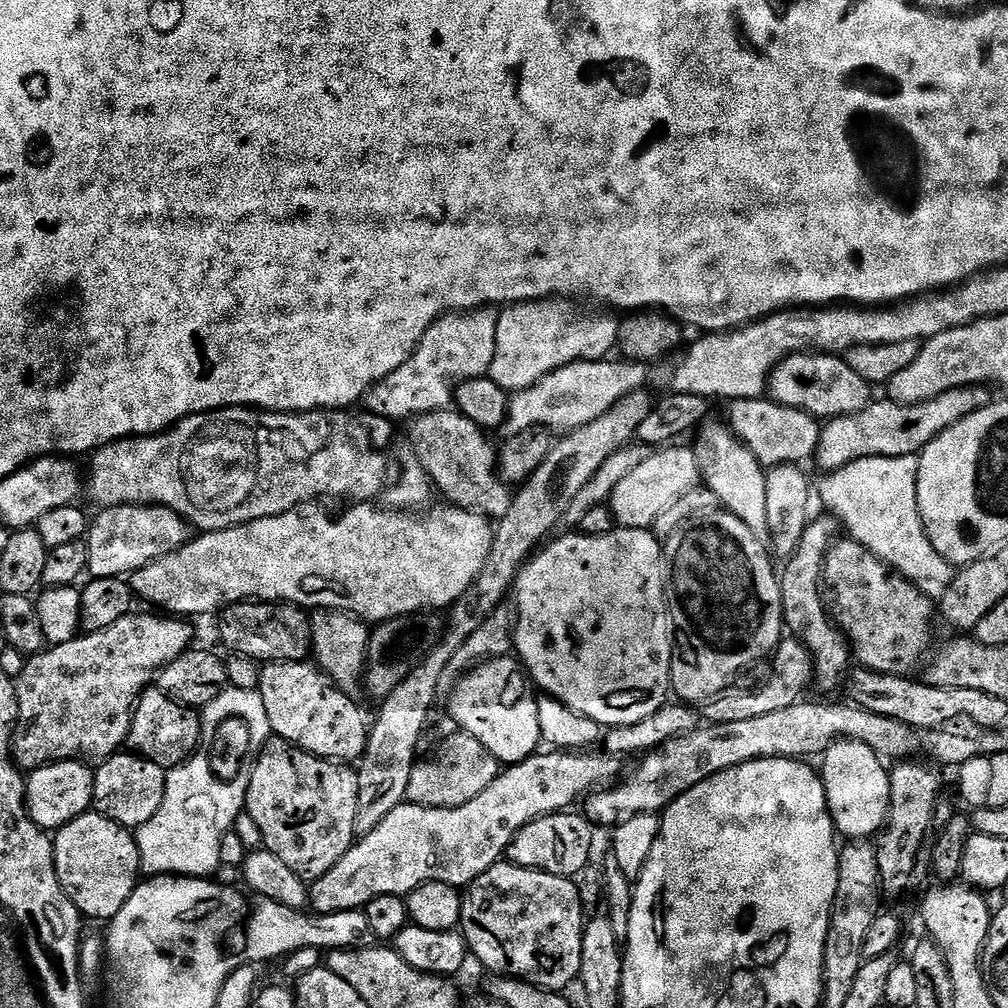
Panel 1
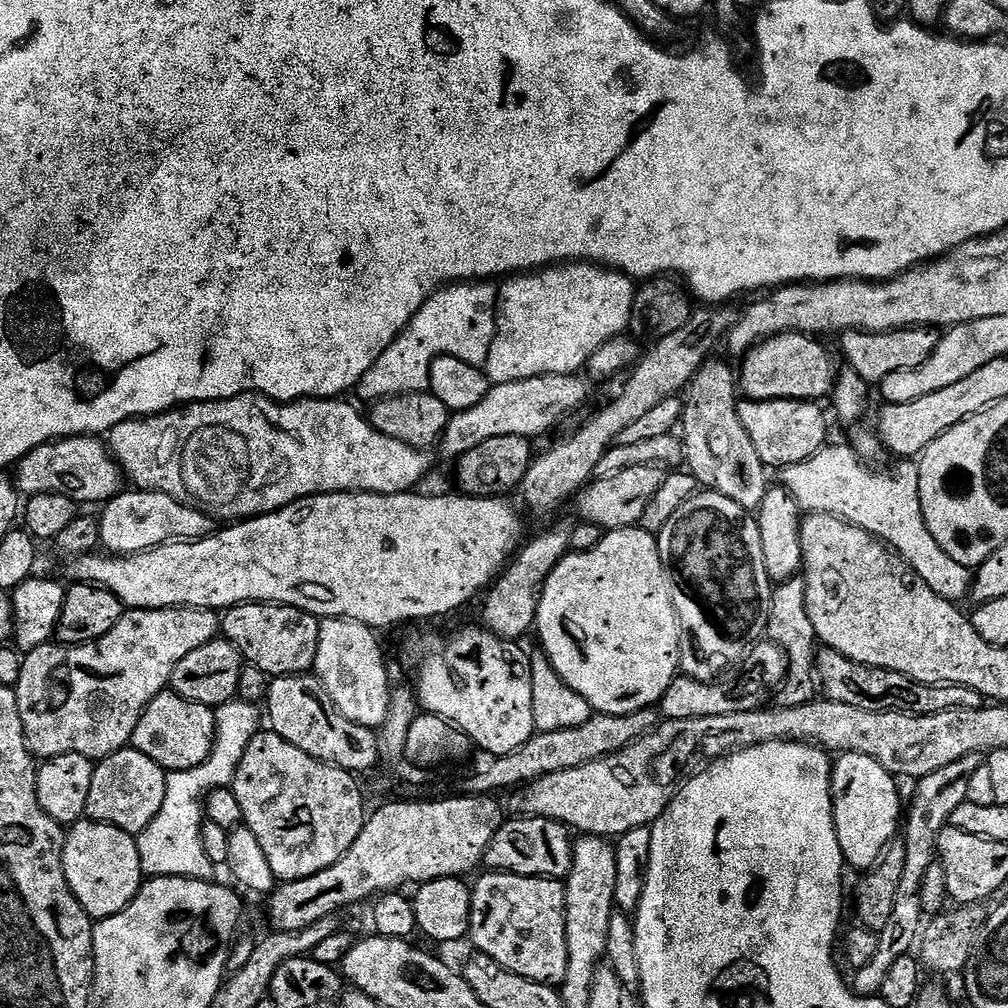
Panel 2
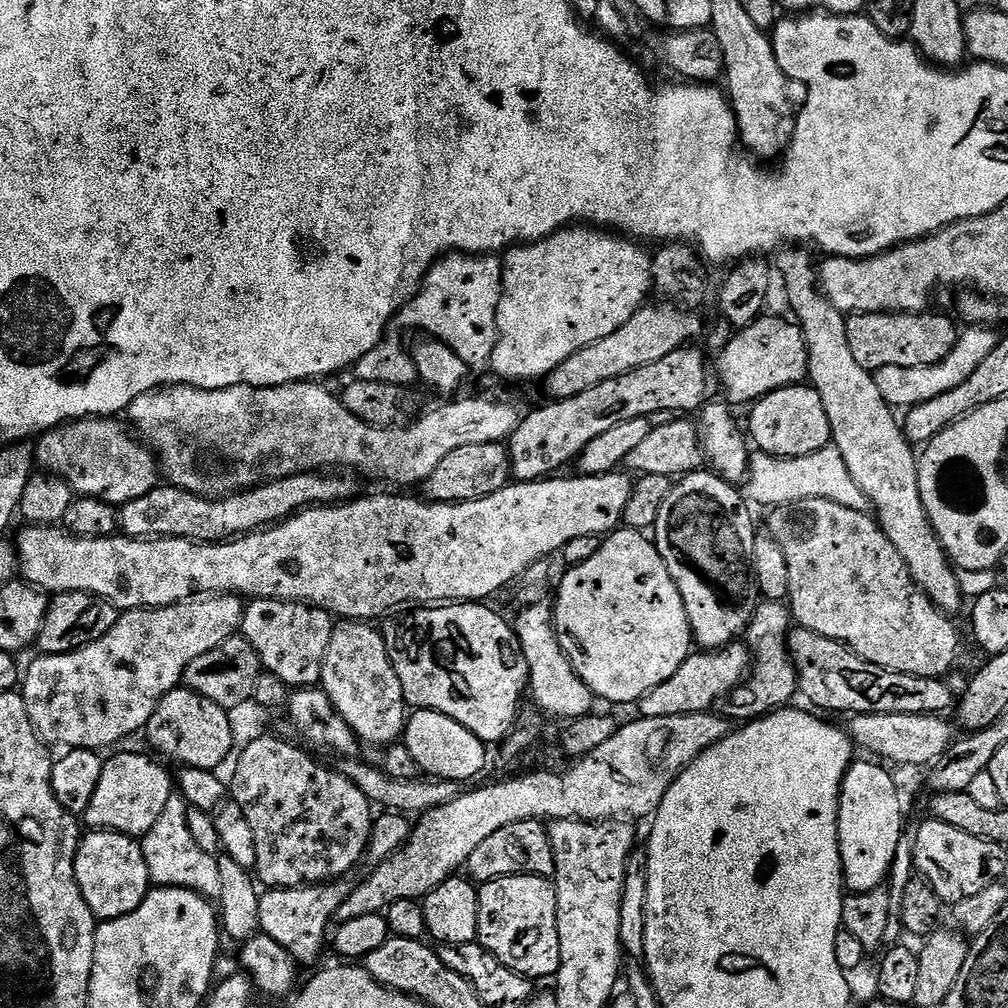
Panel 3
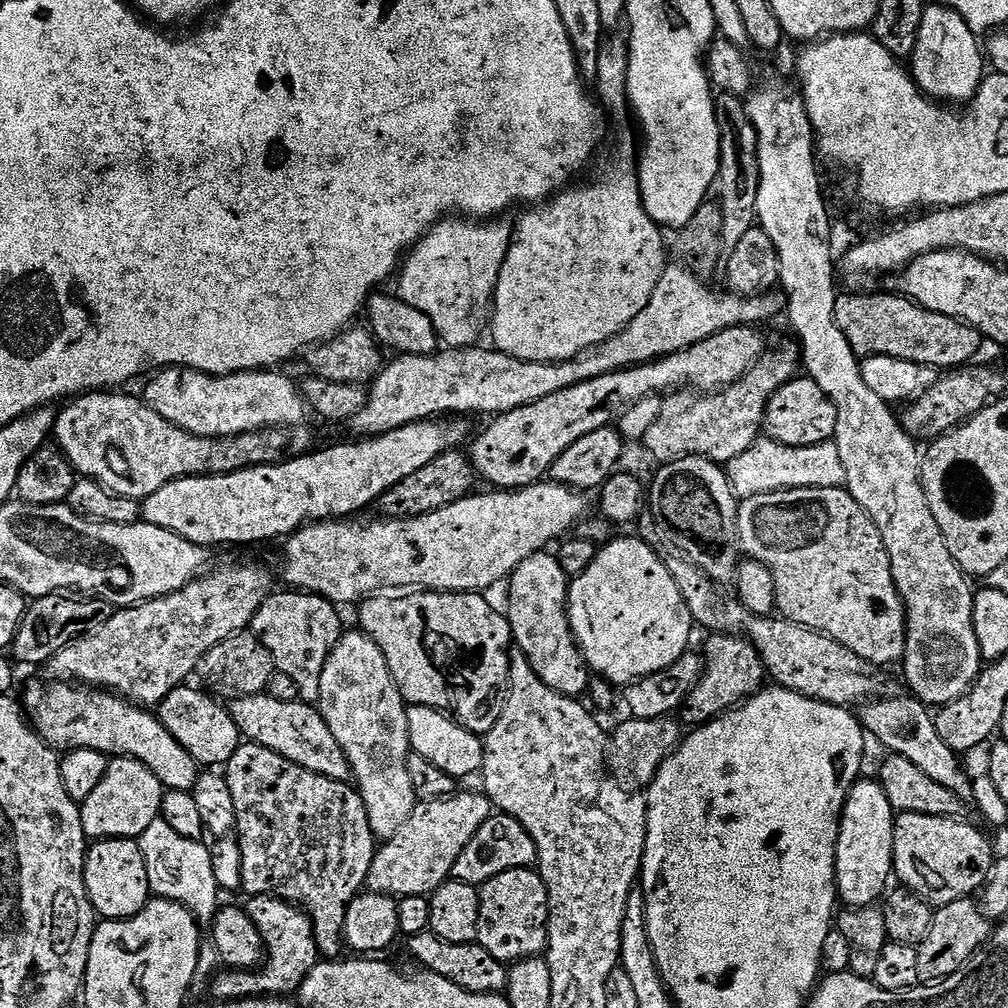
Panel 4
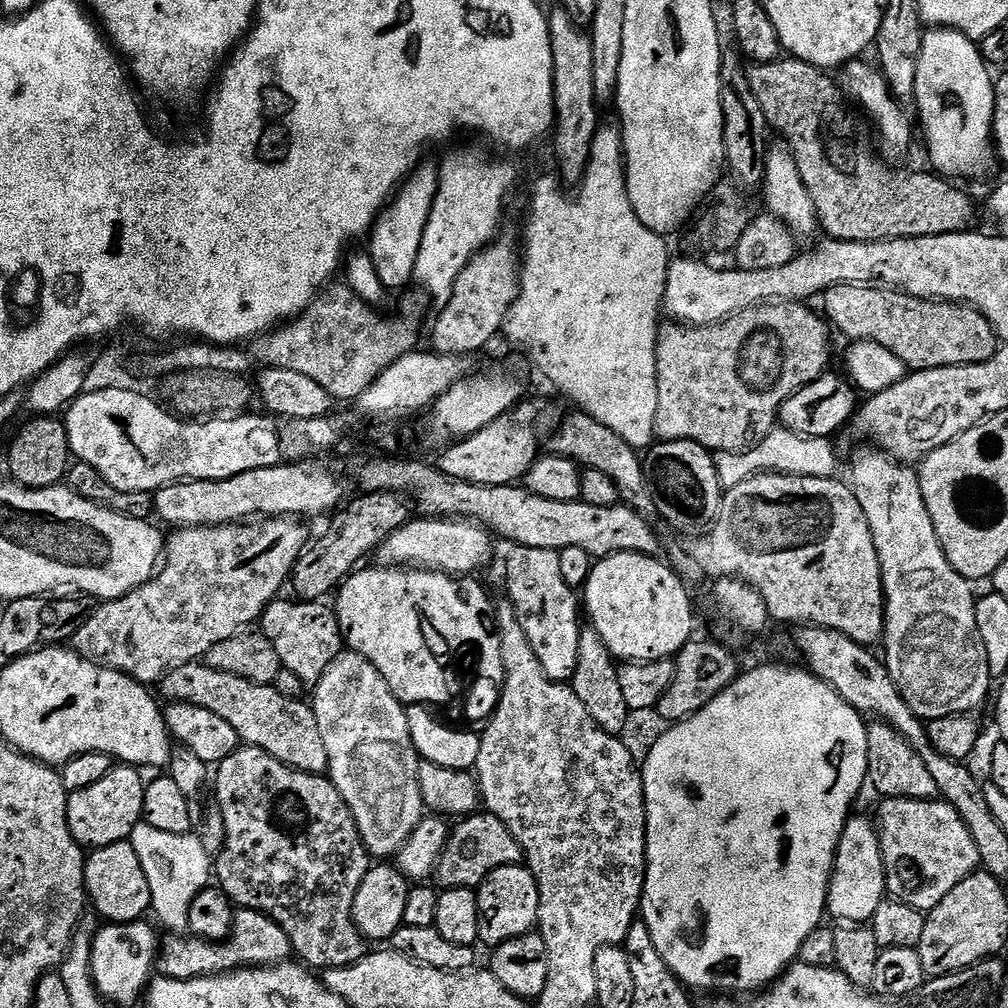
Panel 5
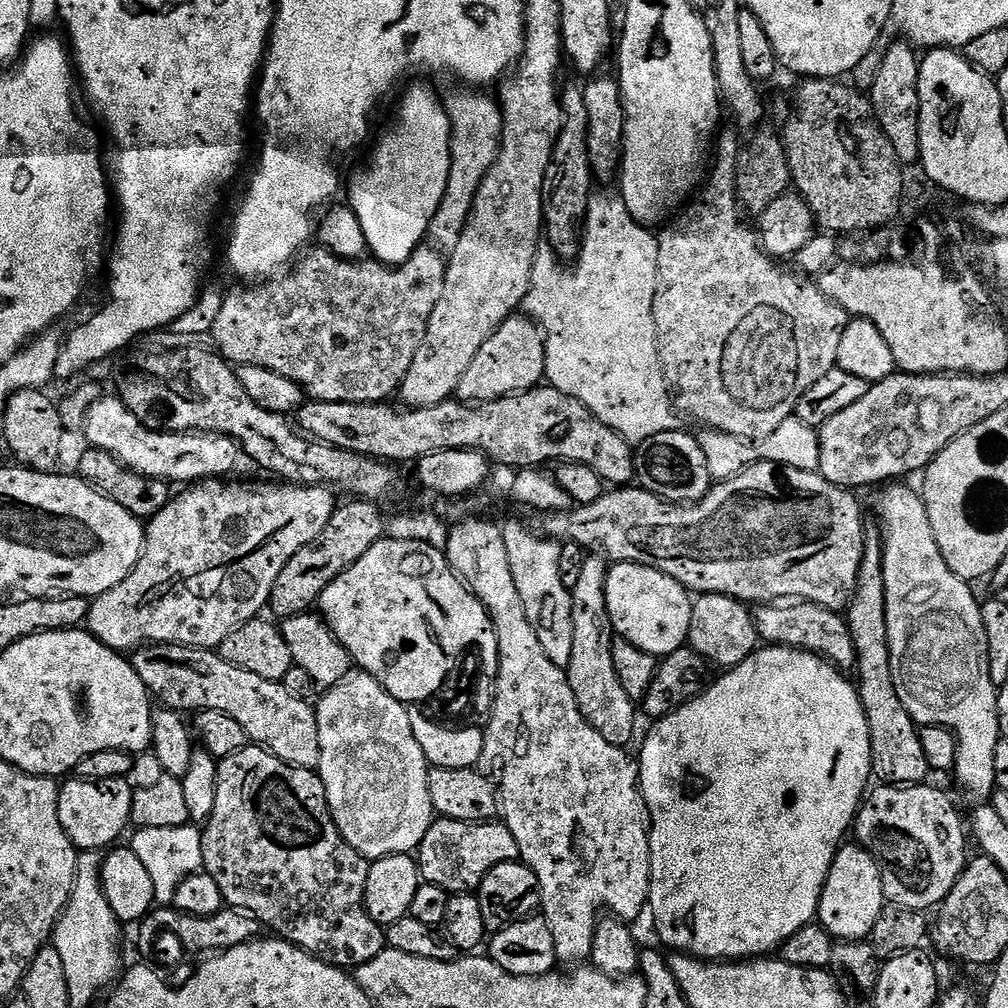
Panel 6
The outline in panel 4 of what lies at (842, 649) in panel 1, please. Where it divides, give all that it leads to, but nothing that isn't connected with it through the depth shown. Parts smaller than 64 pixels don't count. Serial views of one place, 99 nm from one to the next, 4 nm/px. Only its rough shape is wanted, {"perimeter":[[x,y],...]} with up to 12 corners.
{"perimeter":[[742,636],[707,637],[704,673],[683,723],[731,712],[765,687],[760,652]]}

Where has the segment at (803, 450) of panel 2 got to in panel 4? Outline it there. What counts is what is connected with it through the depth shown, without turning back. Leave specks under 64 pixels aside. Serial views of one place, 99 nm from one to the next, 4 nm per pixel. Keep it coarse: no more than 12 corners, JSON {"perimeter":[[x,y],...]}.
{"perimeter":[[818,382],[783,384],[763,435],[784,446],[827,444],[838,410]]}

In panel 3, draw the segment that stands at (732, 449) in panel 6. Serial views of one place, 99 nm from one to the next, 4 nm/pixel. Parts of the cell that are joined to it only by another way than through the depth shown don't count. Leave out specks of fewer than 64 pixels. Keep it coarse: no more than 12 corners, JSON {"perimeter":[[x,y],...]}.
{"perimeter":[[835,446],[753,451],[747,499],[764,510],[826,498],[870,508]]}

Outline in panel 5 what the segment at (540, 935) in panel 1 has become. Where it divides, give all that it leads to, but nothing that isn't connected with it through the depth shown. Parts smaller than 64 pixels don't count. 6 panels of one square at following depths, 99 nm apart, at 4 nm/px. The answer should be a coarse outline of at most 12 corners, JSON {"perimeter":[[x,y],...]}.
{"perimeter":[[511,864],[476,892],[479,943],[540,922],[536,875]]}

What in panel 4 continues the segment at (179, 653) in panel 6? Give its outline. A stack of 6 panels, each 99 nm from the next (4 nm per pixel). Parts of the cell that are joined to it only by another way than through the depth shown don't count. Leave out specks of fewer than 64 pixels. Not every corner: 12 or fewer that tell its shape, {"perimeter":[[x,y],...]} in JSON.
{"perimeter":[[261,694],[230,711],[245,741],[331,780],[350,762],[319,707]]}

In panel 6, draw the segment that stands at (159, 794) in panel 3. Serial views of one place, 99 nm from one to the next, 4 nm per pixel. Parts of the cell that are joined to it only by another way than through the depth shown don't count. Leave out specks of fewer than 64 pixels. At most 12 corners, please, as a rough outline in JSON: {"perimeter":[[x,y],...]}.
{"perimeter":[[68,778],[58,822],[78,850],[108,850],[132,824],[127,779]]}

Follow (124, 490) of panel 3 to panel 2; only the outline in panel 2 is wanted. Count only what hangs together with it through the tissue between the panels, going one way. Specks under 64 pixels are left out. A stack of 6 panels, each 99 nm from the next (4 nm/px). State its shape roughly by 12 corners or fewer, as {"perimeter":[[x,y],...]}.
{"perimeter":[[95,436],[43,444],[15,465],[25,497],[107,502],[122,473]]}

